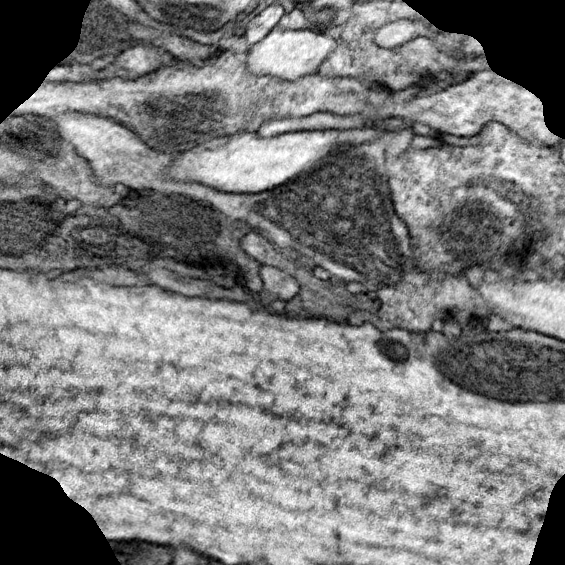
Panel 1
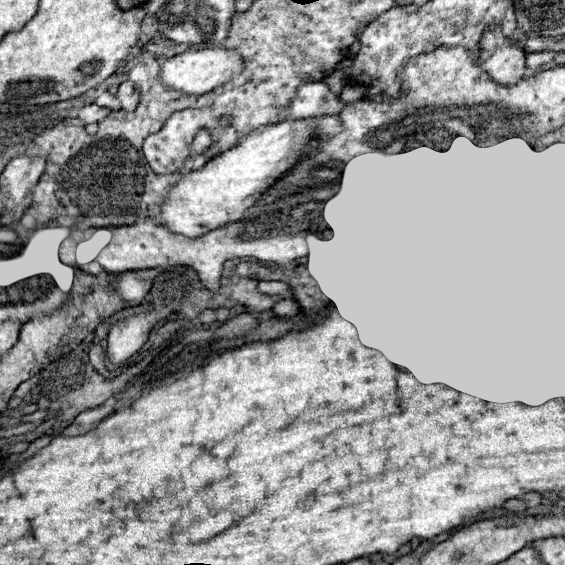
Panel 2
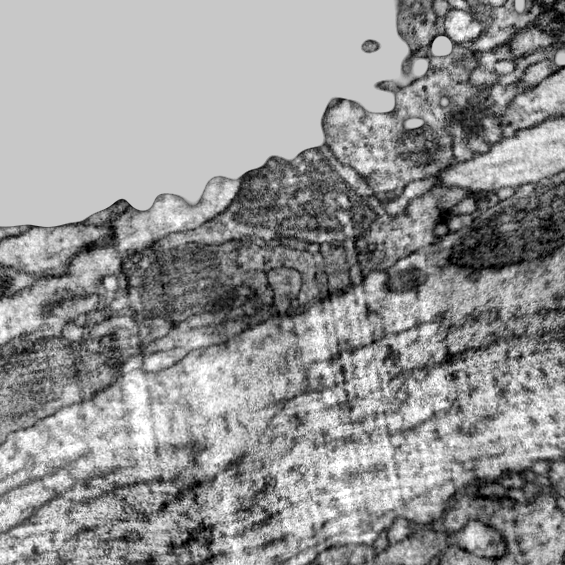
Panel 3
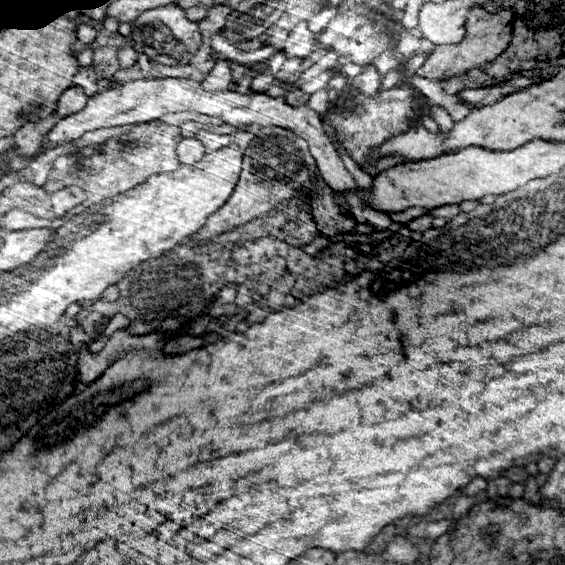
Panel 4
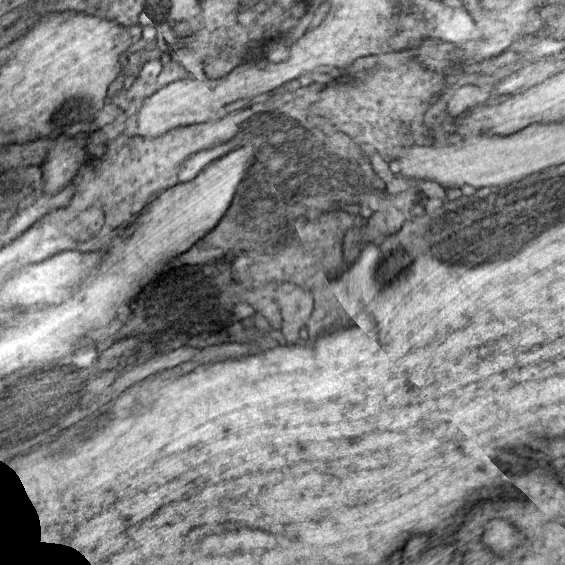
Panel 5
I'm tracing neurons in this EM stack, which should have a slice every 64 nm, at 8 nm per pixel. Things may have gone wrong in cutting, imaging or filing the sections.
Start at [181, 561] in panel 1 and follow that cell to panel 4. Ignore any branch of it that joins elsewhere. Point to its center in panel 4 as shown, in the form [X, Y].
[318, 562]

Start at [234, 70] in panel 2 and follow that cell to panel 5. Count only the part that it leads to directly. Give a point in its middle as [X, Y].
[194, 101]

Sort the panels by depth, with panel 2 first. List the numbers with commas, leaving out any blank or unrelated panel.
2, 1, 3, 5, 4

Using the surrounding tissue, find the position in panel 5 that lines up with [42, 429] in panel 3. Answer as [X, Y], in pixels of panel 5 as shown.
[46, 454]

